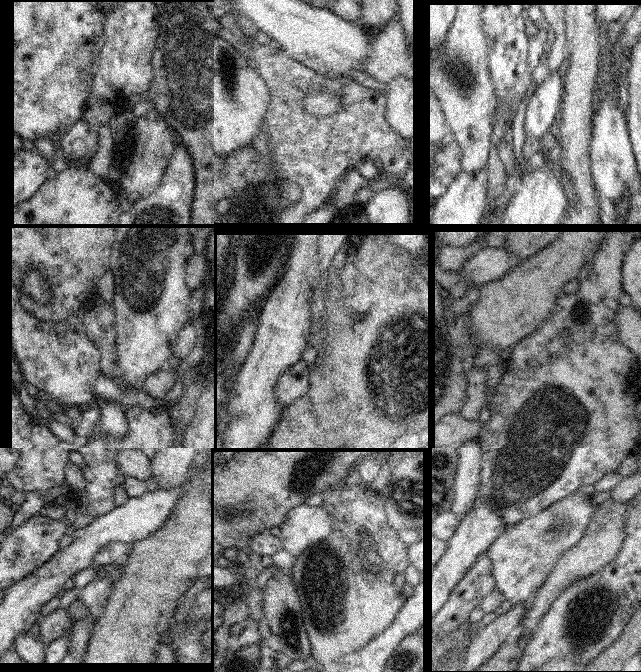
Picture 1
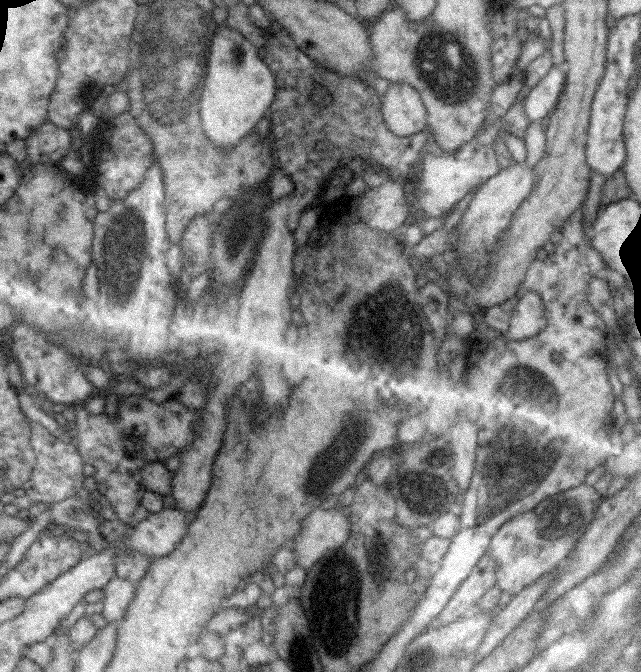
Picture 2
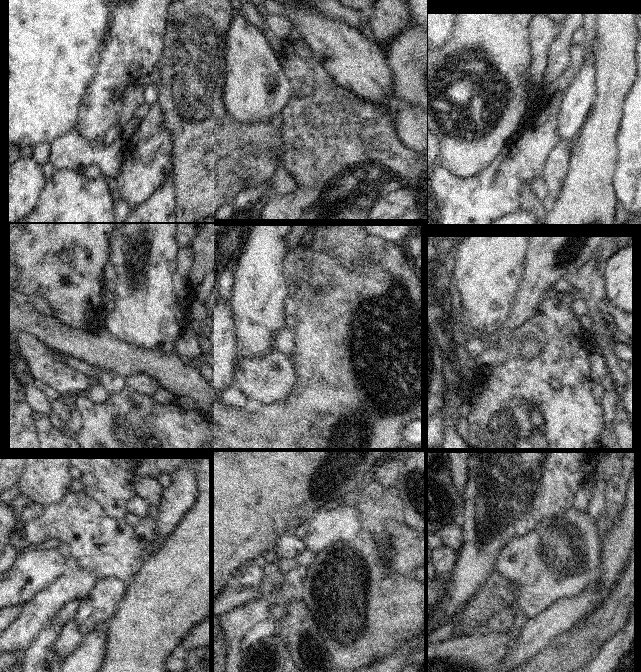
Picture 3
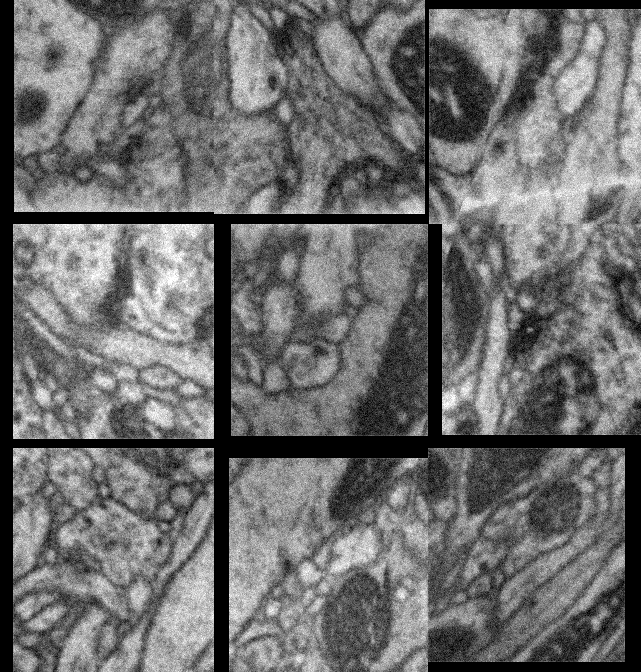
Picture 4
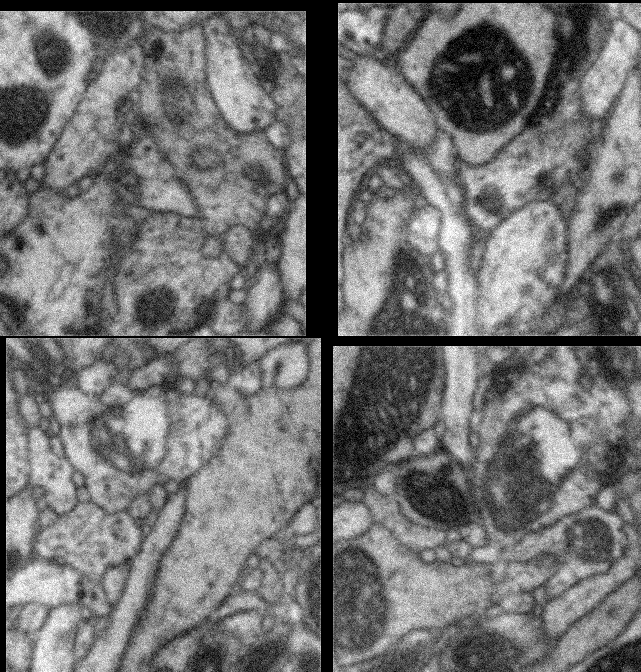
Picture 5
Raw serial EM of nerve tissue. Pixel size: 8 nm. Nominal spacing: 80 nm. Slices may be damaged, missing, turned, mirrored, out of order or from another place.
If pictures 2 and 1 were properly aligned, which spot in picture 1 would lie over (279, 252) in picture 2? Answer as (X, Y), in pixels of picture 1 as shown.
(307, 266)

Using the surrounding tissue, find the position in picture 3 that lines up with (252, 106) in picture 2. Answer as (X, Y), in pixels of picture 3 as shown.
(265, 108)

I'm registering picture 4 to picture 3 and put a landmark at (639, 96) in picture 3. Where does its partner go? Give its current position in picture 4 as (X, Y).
(636, 85)

